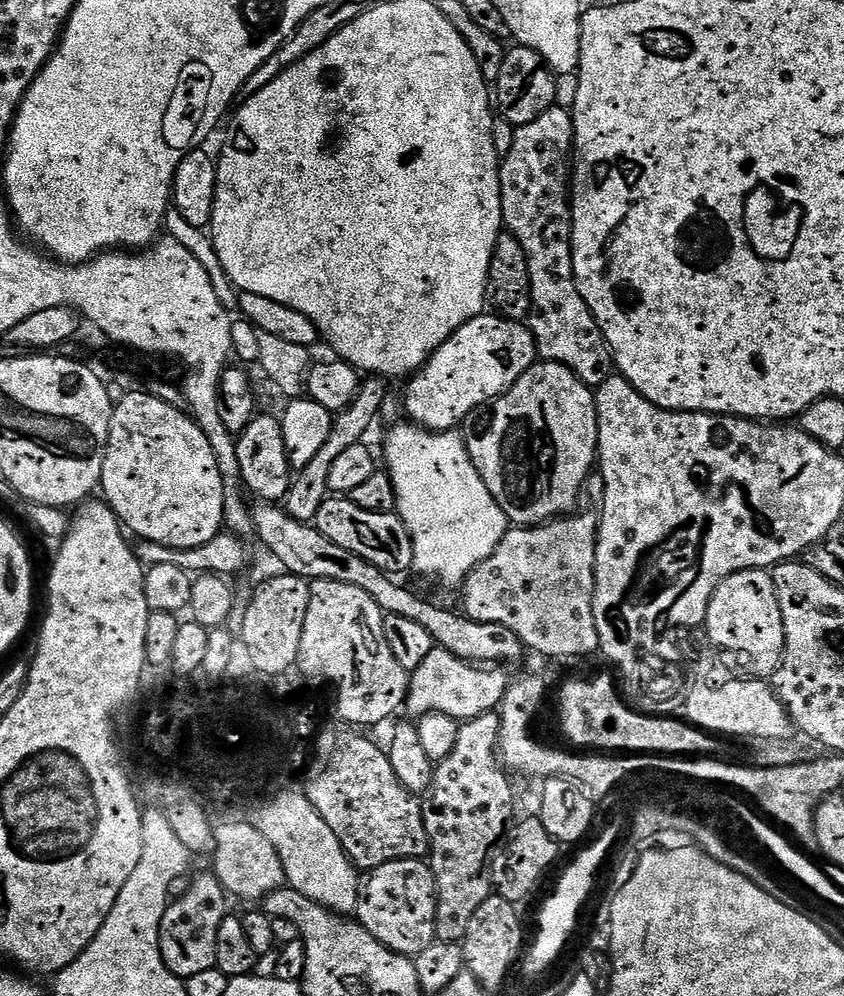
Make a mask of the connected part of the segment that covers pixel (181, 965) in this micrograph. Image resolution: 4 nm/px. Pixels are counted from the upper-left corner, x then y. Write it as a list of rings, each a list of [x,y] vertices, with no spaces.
[[[215,874],[193,875],[186,894],[175,897],[169,903],[160,923],[160,953],[162,962],[166,962],[168,969],[181,980],[188,980],[201,970],[216,966],[218,926],[222,926],[225,916],[229,915],[228,903],[230,897]]]

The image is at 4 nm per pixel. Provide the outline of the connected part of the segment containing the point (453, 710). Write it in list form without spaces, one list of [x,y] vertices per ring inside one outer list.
[[[433,647],[426,654],[422,666],[418,666],[408,682],[406,712],[412,718],[444,714],[461,722],[473,720],[487,712],[496,712],[508,690],[510,676],[504,670],[485,670],[469,661],[460,660],[450,650]]]

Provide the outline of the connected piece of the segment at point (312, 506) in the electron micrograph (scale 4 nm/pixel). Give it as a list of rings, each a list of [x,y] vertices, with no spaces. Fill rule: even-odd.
[[[365,379],[361,383],[354,402],[350,402],[350,406],[346,406],[346,410],[335,413],[330,438],[326,438],[322,450],[318,450],[316,457],[311,462],[306,462],[306,466],[293,475],[290,490],[282,501],[282,507],[288,515],[293,516],[296,520],[315,521],[322,502],[329,499],[330,496],[328,487],[330,486],[330,470],[334,467],[334,461],[346,450],[350,450],[350,446],[359,444],[365,439],[364,435],[371,430],[372,424],[377,423],[382,400],[389,394],[389,385],[383,379]]]

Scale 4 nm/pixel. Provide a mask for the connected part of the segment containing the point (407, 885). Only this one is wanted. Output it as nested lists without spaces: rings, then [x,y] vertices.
[[[423,859],[395,860],[367,869],[359,877],[355,919],[382,946],[414,958],[436,938],[436,883],[431,867]]]

